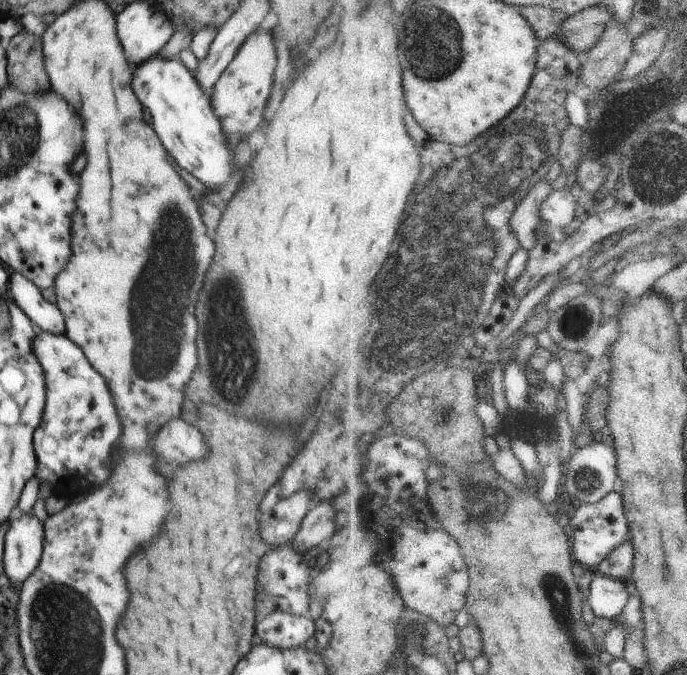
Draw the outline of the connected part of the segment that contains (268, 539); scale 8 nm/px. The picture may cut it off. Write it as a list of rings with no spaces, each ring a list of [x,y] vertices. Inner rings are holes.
[[[298,491],[287,499],[280,499],[273,511],[261,513],[259,531],[263,542],[278,547],[291,543],[312,507],[312,500],[313,497],[308,493]]]

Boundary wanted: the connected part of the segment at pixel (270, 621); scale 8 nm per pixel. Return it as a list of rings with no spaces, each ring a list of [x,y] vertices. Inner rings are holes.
[[[273,612],[262,618],[256,624],[256,634],[253,636],[254,644],[260,642],[262,645],[276,647],[277,649],[291,649],[305,646],[306,640],[314,639],[315,623],[314,616],[296,616],[283,612]]]

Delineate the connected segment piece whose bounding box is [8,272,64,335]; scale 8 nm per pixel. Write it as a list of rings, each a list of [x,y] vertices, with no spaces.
[[[19,272],[9,277],[10,298],[42,331],[64,334],[64,316],[54,304],[46,301],[32,281]]]

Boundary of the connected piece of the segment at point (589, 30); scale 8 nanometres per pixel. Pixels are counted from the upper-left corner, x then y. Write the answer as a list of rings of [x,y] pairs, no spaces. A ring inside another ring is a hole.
[[[592,7],[570,17],[559,30],[561,41],[572,50],[590,52],[604,36],[615,14],[608,7]]]

